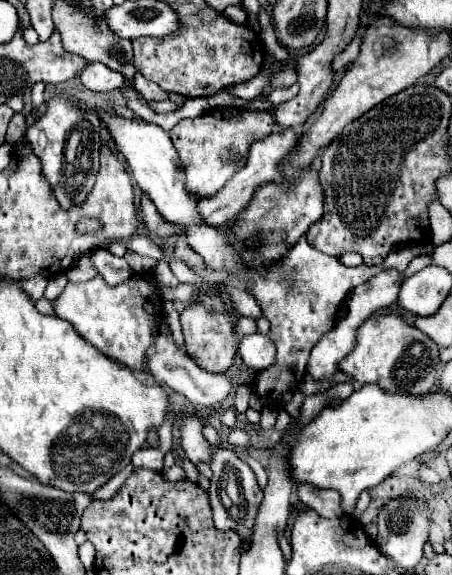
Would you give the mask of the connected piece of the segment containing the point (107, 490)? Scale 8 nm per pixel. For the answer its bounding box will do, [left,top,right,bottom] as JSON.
[92,465,132,500]

